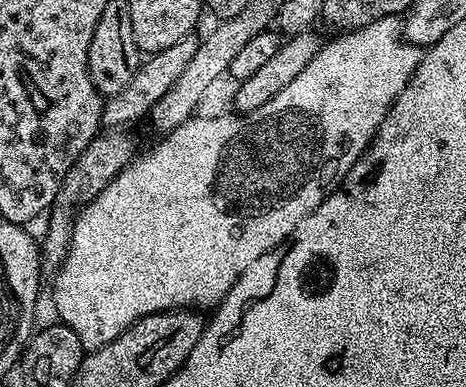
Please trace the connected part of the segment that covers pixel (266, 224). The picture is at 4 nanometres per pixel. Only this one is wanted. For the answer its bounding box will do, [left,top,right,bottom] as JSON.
[53,17,422,352]

